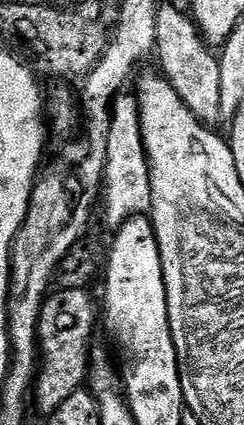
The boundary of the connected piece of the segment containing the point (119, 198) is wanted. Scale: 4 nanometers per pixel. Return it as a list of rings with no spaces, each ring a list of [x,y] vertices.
[[[129,91],[117,95],[112,102],[110,131],[107,134],[107,163],[104,169],[103,206],[110,230],[118,230],[131,216],[150,212],[152,185],[143,134],[140,133],[138,98]]]

